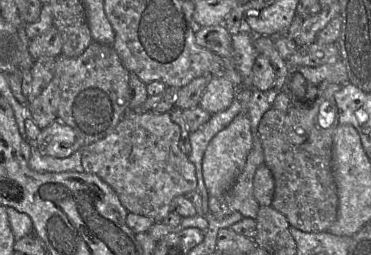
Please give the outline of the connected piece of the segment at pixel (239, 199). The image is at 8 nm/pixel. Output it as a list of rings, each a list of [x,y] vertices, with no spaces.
[[[258,131],[252,132],[252,148],[245,166],[232,187],[221,197],[208,198],[209,212],[216,219],[224,219],[234,212],[256,219],[259,203],[253,194],[253,179],[257,168],[264,163],[264,153]]]

